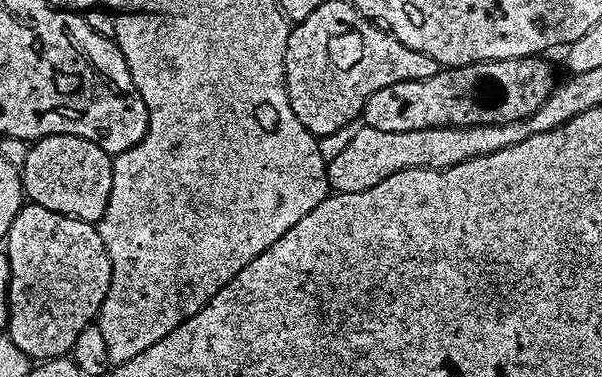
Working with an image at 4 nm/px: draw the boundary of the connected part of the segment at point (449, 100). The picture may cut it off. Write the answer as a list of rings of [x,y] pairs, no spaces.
[[[542,56],[533,58],[505,58],[495,62],[473,62],[467,66],[451,66],[439,69],[437,74],[424,80],[408,80],[388,84],[380,92],[372,92],[364,104],[361,121],[380,132],[416,132],[437,126],[483,126],[484,124],[508,124],[521,118],[531,118],[556,89],[554,70]]]

